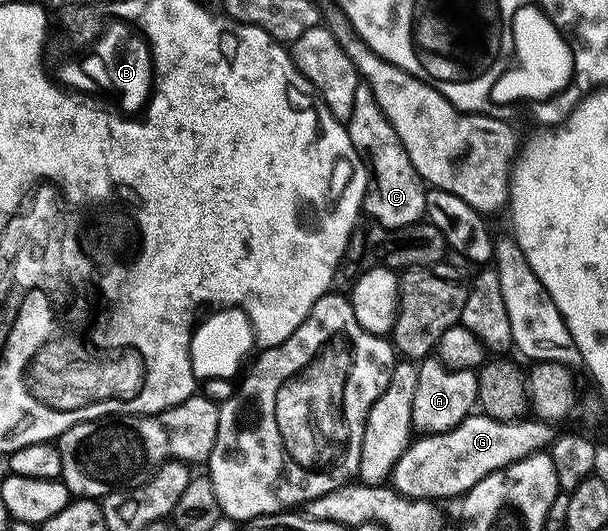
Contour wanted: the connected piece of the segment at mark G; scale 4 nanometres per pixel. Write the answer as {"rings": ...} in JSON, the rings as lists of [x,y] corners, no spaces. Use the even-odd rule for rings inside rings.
{"rings":[[[484,413],[469,415],[458,426],[443,434],[423,435],[412,440],[409,447],[404,451],[391,476],[392,486],[401,495],[409,496],[412,499],[427,499],[430,501],[442,501],[445,497],[461,497],[471,490],[485,476],[507,464],[517,460],[525,459],[529,455],[544,452],[550,444],[557,439],[559,431],[554,424],[548,420],[530,419],[502,420],[491,418]]]}

